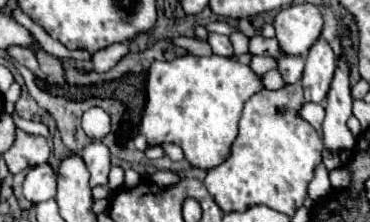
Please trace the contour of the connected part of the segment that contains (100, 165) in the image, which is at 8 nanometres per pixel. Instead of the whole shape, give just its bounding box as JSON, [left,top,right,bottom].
[80,142,110,186]

